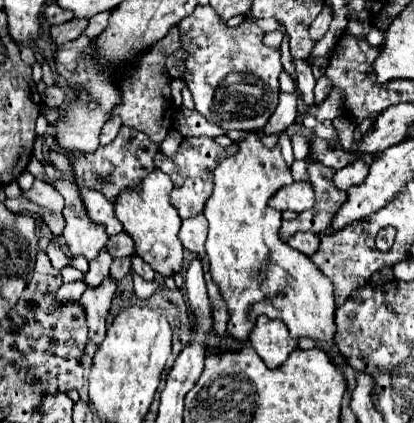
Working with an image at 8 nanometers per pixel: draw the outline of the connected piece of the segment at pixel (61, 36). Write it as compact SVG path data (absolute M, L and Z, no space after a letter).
M70 20L62 26L52 26L50 28L50 38L56 46L64 44L64 42L70 42L70 40L76 40L88 26L88 20Z

